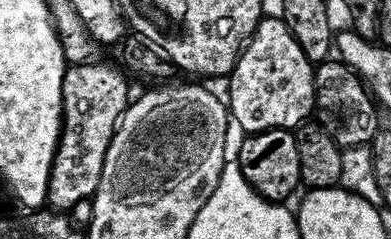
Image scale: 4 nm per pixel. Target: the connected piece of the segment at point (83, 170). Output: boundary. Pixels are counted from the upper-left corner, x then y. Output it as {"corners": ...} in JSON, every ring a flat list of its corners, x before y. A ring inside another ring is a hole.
{"corners":[[99,61,75,64,66,70,61,85,63,127,50,167,47,193,47,202,55,210,70,210,82,199,91,198,99,185,108,144,130,102,128,83,122,75,123,70,119,69,106,64,106,61]]}

